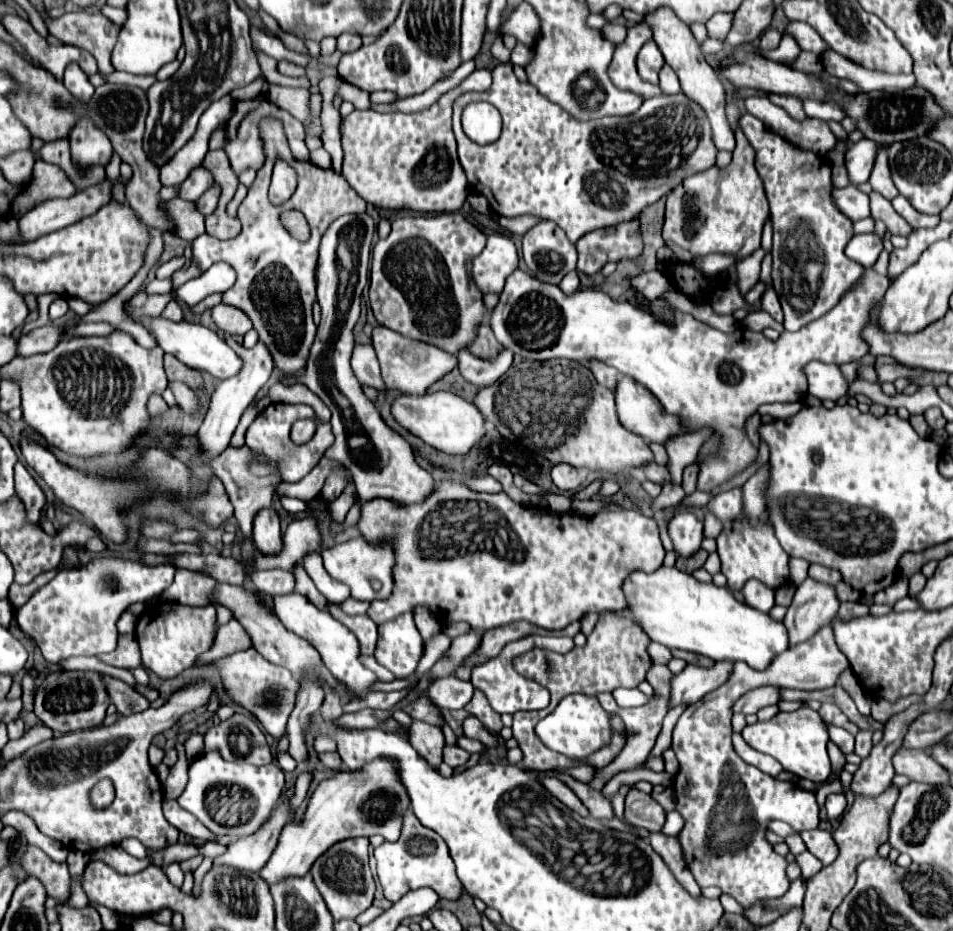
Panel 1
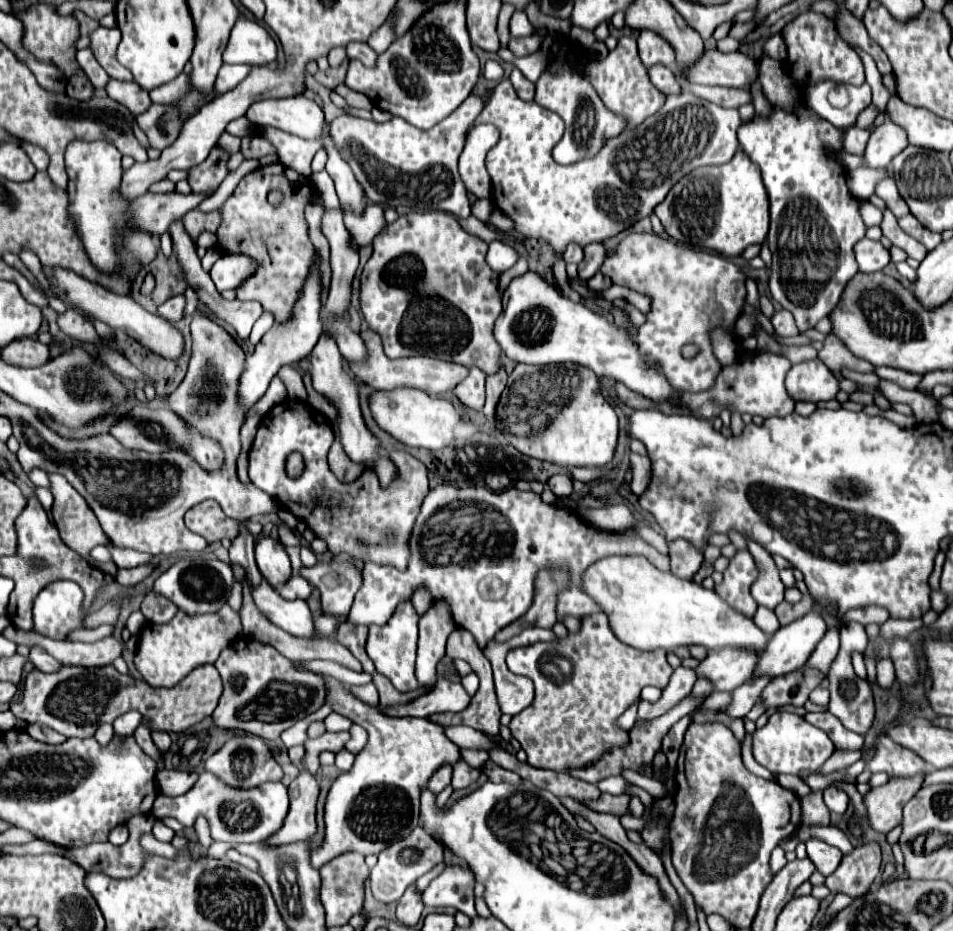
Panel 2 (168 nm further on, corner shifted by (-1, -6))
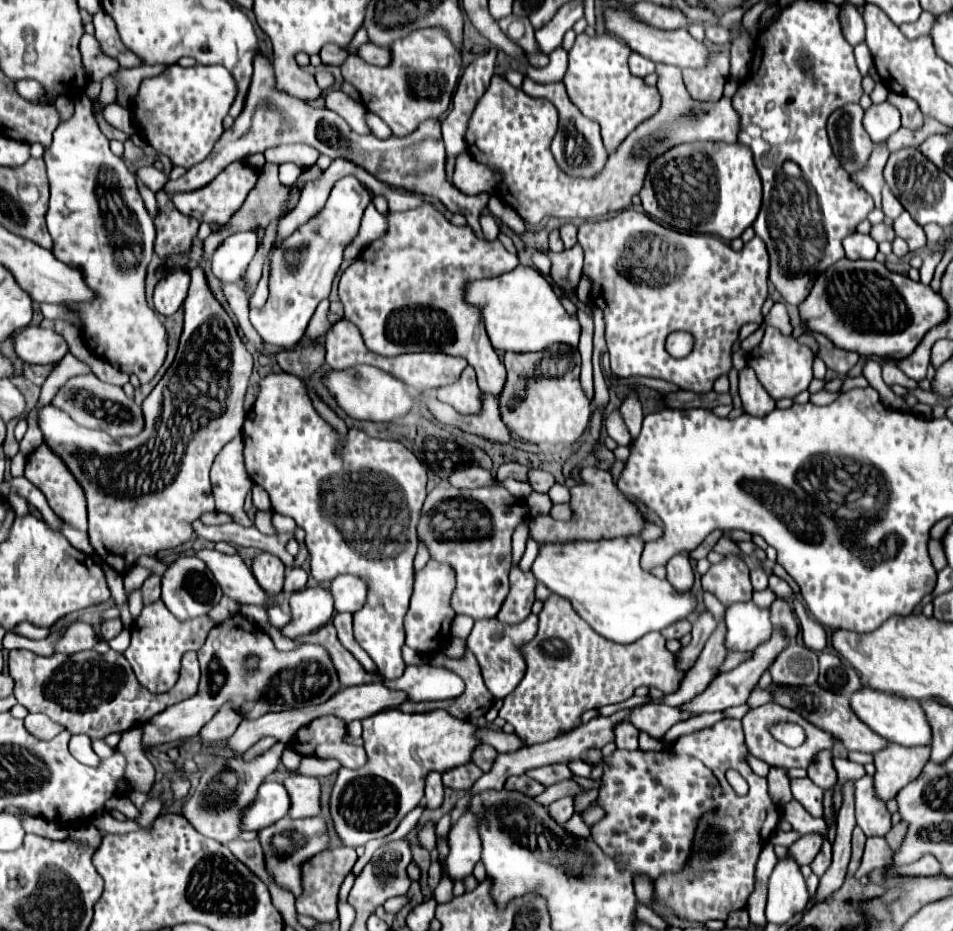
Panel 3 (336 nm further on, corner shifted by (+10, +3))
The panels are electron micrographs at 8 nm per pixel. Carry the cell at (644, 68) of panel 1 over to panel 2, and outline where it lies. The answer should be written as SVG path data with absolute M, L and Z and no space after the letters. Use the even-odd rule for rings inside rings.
M642 30L638 34L638 50L646 68L652 64L674 64L676 60L672 46L652 30Z

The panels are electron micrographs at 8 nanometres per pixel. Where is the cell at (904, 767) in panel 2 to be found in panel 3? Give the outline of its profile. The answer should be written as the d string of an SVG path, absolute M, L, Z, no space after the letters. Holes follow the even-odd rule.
M809 685L809 687L801 687L801 689L781 689L775 687L773 691L773 701L777 701L779 705L785 705L789 709L795 709L797 713L801 713L805 719L809 719L813 725L821 727L821 729L829 729L829 733L833 733L835 737L841 737L841 743L849 749L849 751L861 751L861 753L879 753L881 749L885 749L889 745L889 741L885 741L883 737L879 737L875 731L871 731L851 709L849 699L829 693L825 689L821 689L819 685Z

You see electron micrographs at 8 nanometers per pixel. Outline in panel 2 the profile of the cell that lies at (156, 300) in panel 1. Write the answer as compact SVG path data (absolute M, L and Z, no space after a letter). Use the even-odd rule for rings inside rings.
M180 294L180 296L174 296L174 298L166 300L166 302L158 308L158 312L160 312L162 318L166 318L168 322L176 324L176 322L180 322L180 320L184 318L184 306L186 306L186 298L184 298L184 294Z

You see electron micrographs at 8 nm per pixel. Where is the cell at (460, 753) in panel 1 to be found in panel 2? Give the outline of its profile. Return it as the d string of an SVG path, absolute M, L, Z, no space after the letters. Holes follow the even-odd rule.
M464 760L456 762L454 766L454 776L452 776L452 788L454 790L464 790L468 788L472 782L476 782L480 778L480 772L472 766L468 766Z

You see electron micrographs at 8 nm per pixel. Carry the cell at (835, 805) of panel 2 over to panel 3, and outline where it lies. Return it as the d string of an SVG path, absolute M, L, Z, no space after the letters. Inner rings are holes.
M821 753L821 757L817 757L817 761L813 761L813 765L809 765L807 773L809 773L809 779L815 785L819 785L823 791L833 789L837 783L837 773L831 765L831 753Z

